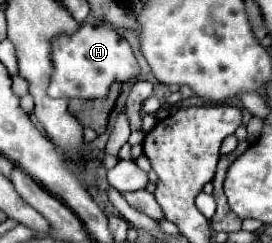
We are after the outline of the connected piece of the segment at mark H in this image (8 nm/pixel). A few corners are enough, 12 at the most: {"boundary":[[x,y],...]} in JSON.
{"boundary":[[109,25],[55,41],[51,97],[105,97],[137,75]]}

